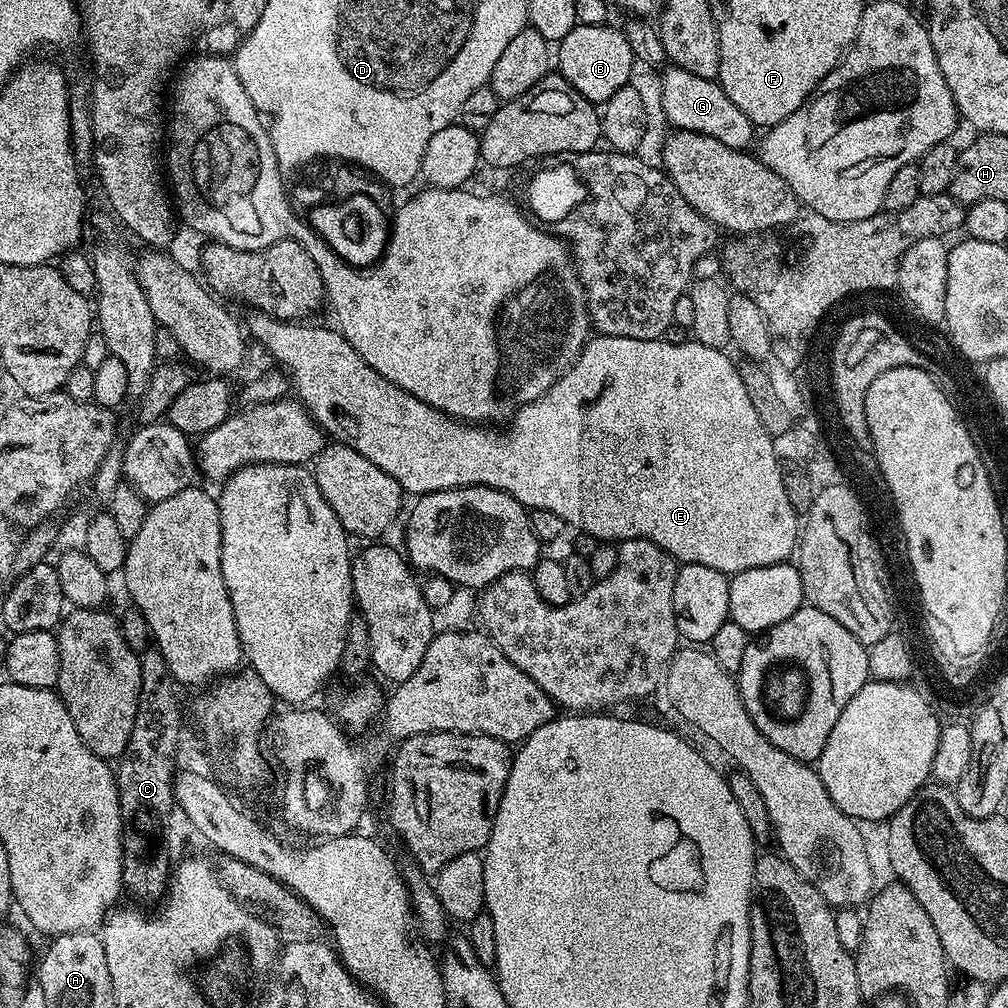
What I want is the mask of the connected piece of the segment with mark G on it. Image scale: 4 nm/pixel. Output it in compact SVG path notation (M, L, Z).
M667 67L661 75L663 82L662 108L667 123L676 130L700 133L726 144L732 149L745 151L752 140L755 125L722 90L719 81L700 78L685 68Z

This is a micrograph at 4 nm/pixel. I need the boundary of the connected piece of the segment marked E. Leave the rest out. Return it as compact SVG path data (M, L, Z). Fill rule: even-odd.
M253 311L252 317L246 320L246 332L252 336L273 356L275 363L290 374L290 388L295 399L304 405L312 415L318 427L333 441L348 444L356 448L358 454L370 458L374 466L386 470L390 478L400 483L405 493L418 497L428 492L465 488L471 484L485 484L488 488L500 488L510 494L519 504L531 510L550 510L564 520L565 525L575 527L575 531L592 534L600 542L623 542L625 540L649 540L662 550L672 555L673 560L680 564L697 564L710 566L725 574L735 574L742 570L754 570L758 566L774 566L783 564L788 556L797 551L798 529L793 525L794 511L791 510L790 498L786 498L786 489L782 487L782 467L777 455L774 437L762 426L762 418L758 418L758 410L754 410L754 402L750 402L750 394L746 386L742 386L740 369L727 355L727 351L711 348L705 344L687 342L670 345L664 339L639 340L638 338L618 338L617 336L593 335L580 351L580 357L554 382L548 392L536 400L522 406L507 421L508 432L499 432L496 426L481 426L476 422L465 422L454 416L447 416L430 407L426 402L414 398L406 390L394 386L378 370L374 370L346 342L346 338L335 327L311 328L308 322L289 322L278 320L275 316L267 316L264 312Z

